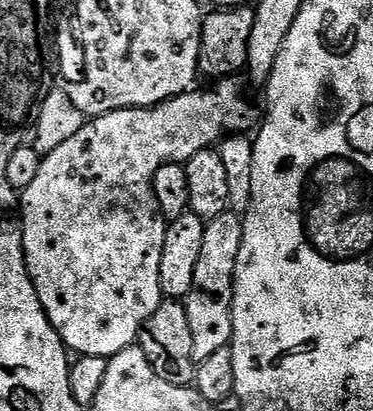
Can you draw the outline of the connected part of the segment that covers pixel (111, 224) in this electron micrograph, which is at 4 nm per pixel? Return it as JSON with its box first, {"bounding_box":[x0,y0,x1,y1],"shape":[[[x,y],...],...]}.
{"bounding_box":[21,77,251,359],"shape":[[[234,77],[224,78],[216,81],[212,90],[199,91],[199,88],[192,89],[185,94],[178,94],[177,97],[162,102],[154,108],[141,110],[114,110],[100,118],[91,118],[77,136],[65,140],[61,148],[53,148],[42,159],[40,171],[33,179],[33,184],[21,192],[21,210],[23,206],[23,218],[21,217],[21,229],[23,231],[23,247],[25,248],[25,260],[27,271],[33,280],[33,288],[37,288],[37,296],[41,300],[41,308],[47,313],[47,319],[53,324],[55,331],[59,333],[59,339],[69,349],[76,349],[84,356],[101,356],[109,359],[117,352],[136,345],[139,341],[139,333],[143,326],[157,312],[157,308],[165,300],[161,288],[161,252],[165,248],[165,236],[169,225],[164,218],[161,208],[157,204],[157,196],[153,192],[153,176],[157,176],[157,168],[161,168],[170,162],[185,164],[197,152],[210,150],[224,137],[225,132],[247,132],[251,126],[251,110],[247,107],[245,99],[239,95],[239,86],[235,83]]]}

